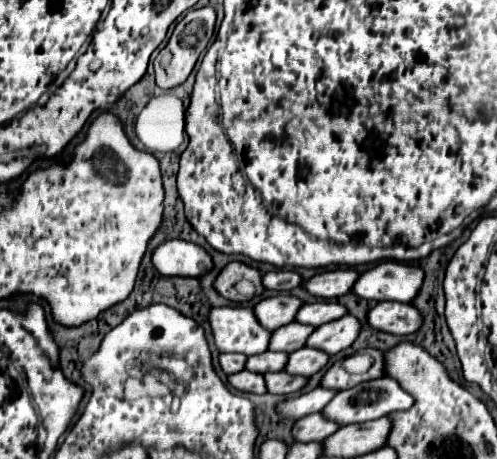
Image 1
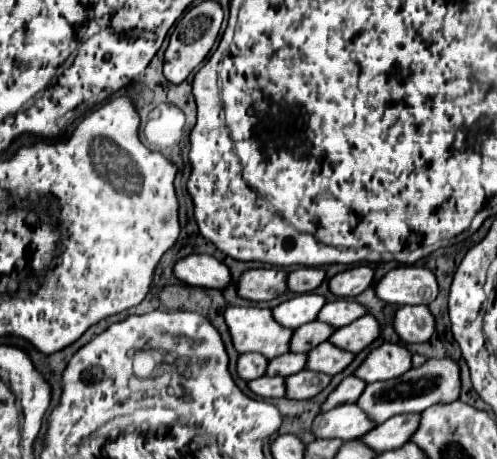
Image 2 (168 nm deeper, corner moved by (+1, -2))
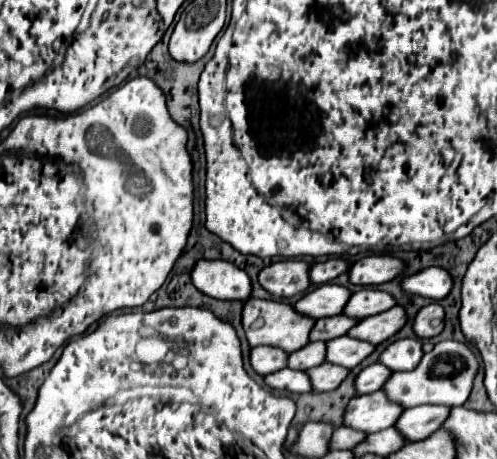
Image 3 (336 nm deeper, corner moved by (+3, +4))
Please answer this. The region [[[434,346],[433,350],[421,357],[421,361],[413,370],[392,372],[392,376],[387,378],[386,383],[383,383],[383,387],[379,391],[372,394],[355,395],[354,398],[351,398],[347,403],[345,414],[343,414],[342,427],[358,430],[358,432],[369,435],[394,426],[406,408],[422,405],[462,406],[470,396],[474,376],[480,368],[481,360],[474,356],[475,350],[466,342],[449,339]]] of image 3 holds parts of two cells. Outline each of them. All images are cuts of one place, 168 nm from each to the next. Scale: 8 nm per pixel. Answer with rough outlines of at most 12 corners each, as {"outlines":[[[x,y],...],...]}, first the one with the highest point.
{"outlines":[[[443,340],[380,389],[411,408],[462,406],[481,365],[466,342]],[[381,390],[355,395],[342,427],[369,435],[394,426],[402,405]]]}

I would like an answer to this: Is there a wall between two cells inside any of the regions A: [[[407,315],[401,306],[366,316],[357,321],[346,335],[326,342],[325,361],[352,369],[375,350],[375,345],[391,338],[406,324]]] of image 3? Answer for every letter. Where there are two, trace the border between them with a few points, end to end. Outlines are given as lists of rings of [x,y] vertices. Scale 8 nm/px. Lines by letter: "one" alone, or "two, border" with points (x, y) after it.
A: two, border (345, 335), (369, 341), (374, 345)

